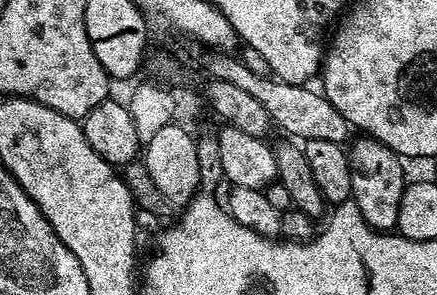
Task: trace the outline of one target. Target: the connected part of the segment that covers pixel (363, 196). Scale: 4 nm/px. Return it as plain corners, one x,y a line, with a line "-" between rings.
355,138
348,147
353,206
362,214
365,226
371,227
374,231
393,232
400,217
400,197
408,182
408,176
402,172
403,160
378,139
358,138

